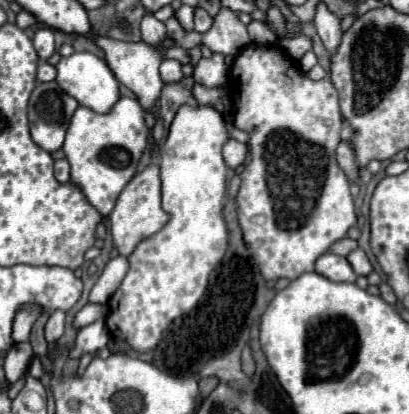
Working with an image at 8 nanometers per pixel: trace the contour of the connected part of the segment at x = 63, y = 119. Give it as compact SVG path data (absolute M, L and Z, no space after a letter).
M39 82L29 98L29 126L35 144L47 152L59 150L77 106L77 100L67 96L55 82Z

